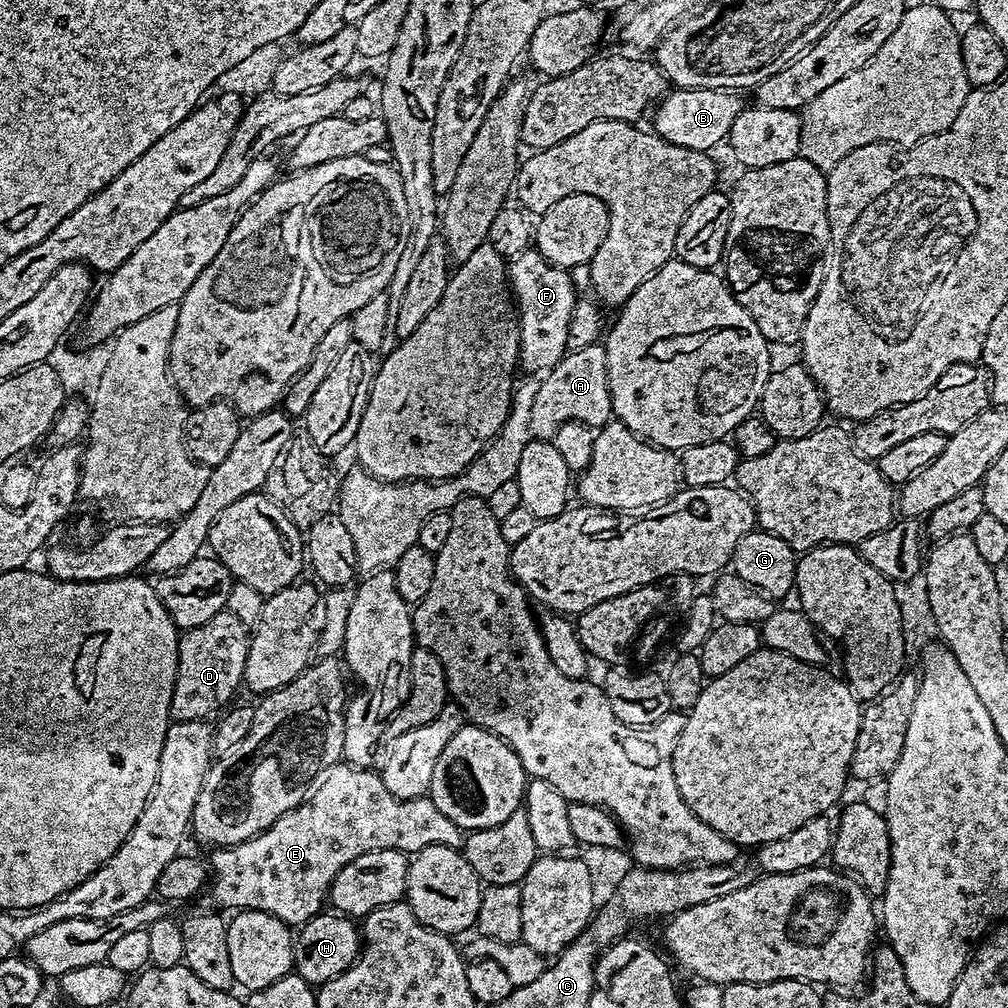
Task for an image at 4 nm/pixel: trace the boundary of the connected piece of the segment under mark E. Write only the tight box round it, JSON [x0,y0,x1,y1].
[210,762,462,926]

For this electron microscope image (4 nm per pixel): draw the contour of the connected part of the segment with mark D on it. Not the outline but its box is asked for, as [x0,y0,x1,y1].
[168,610,249,726]

